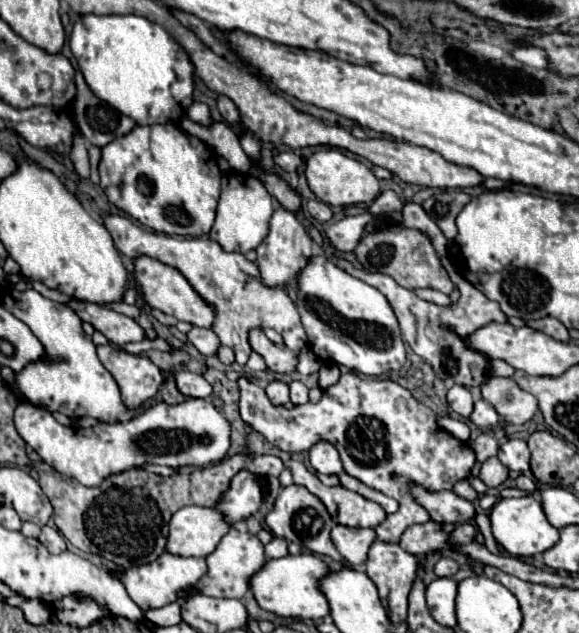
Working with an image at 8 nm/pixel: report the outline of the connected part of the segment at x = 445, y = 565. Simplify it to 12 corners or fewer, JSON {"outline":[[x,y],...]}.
{"outline":[[442,556],[434,572],[436,576],[454,576],[458,562]]}

